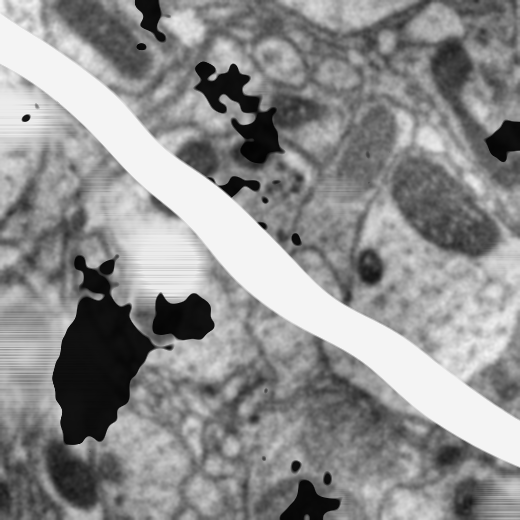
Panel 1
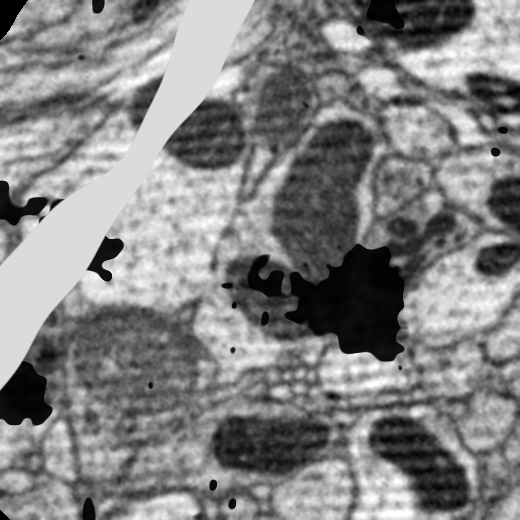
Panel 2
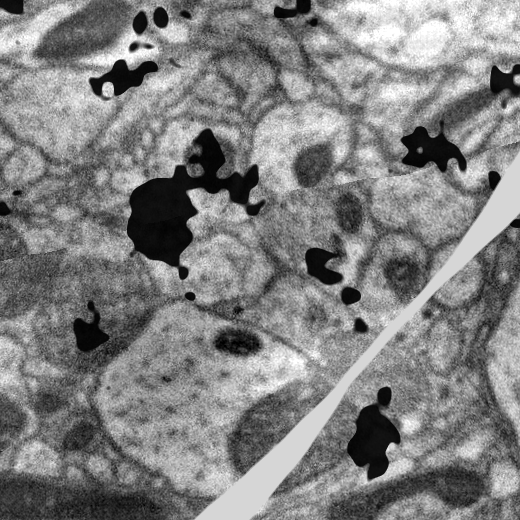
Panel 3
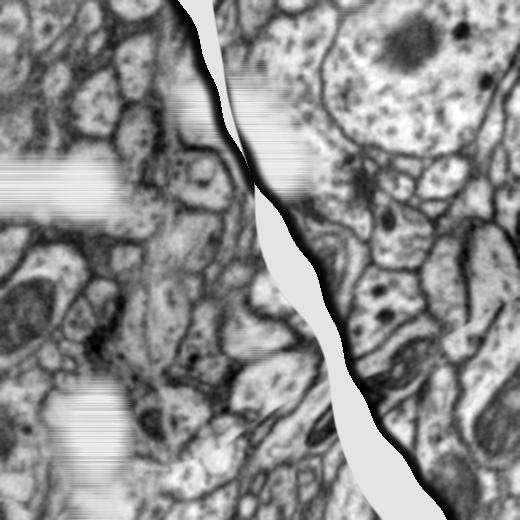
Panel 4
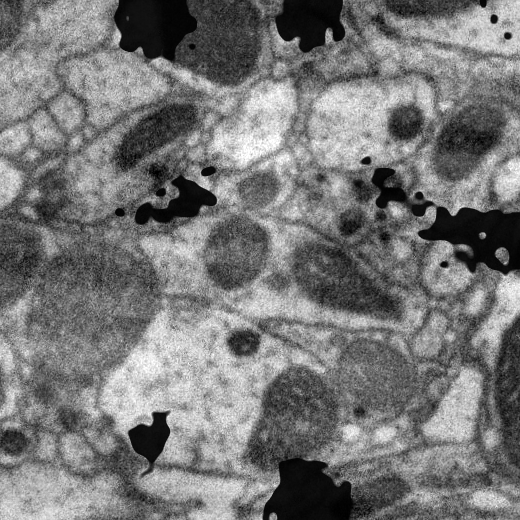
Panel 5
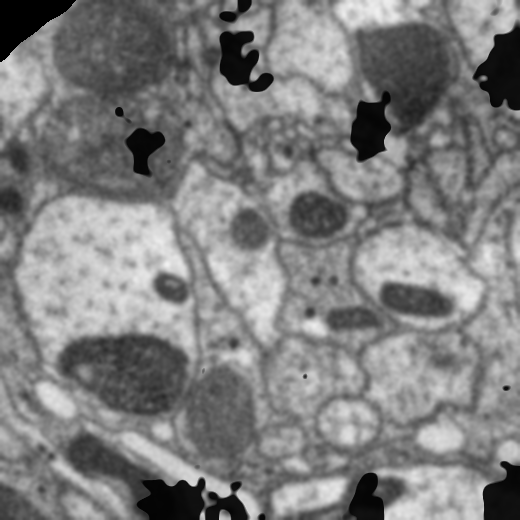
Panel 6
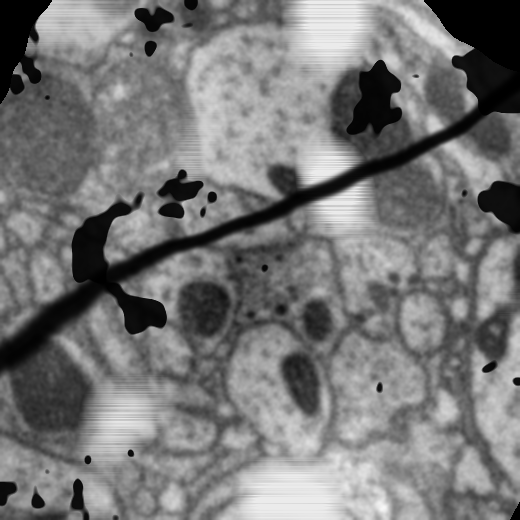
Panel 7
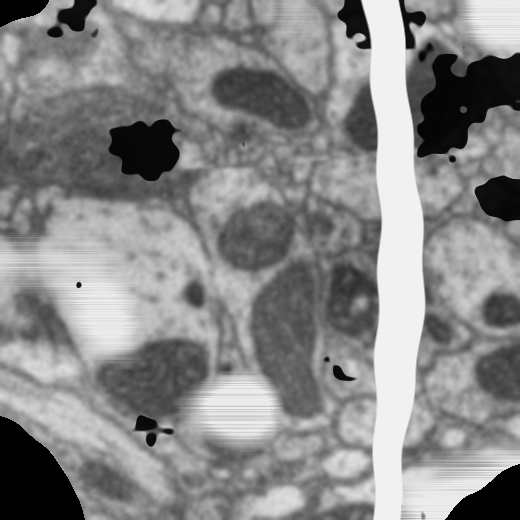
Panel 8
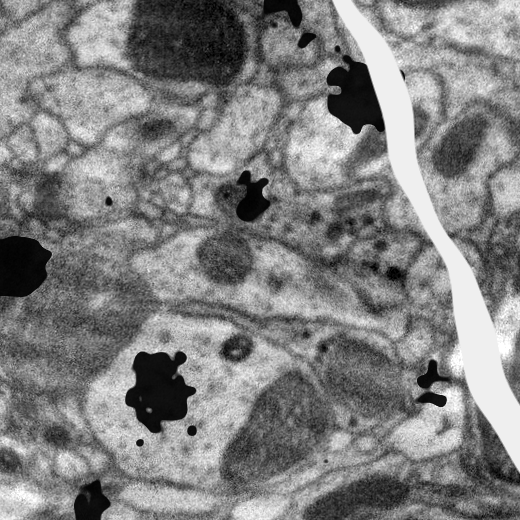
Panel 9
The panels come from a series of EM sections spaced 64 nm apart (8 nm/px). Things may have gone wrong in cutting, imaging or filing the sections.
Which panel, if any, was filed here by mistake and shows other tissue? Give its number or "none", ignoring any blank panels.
4

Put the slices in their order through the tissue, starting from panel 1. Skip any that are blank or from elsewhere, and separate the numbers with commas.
1, 3, 7, 6, 9, 5, 8, 2

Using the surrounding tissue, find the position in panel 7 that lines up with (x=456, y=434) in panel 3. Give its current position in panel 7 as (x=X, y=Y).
(x=468, y=184)

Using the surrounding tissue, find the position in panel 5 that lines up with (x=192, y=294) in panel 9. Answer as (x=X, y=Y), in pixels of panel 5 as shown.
(x=195, y=293)

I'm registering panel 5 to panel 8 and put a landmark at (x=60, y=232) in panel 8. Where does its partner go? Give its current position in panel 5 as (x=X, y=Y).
(x=129, y=409)

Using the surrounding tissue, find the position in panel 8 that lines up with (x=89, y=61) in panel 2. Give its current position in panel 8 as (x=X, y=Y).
(x=46, y=419)

